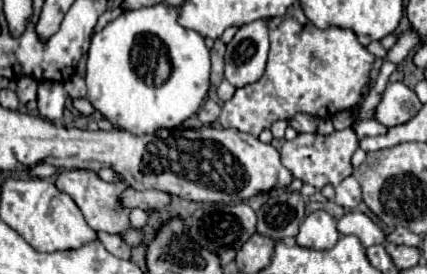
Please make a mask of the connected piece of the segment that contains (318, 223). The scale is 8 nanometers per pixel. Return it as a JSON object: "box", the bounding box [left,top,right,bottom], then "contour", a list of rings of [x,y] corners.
{"box":[297,210,339,250],"contour":[[[323,210],[309,214],[305,218],[303,226],[299,228],[297,244],[305,246],[305,248],[315,248],[315,250],[333,248],[339,240],[339,232],[337,232],[335,224],[337,224],[335,218]]]}

